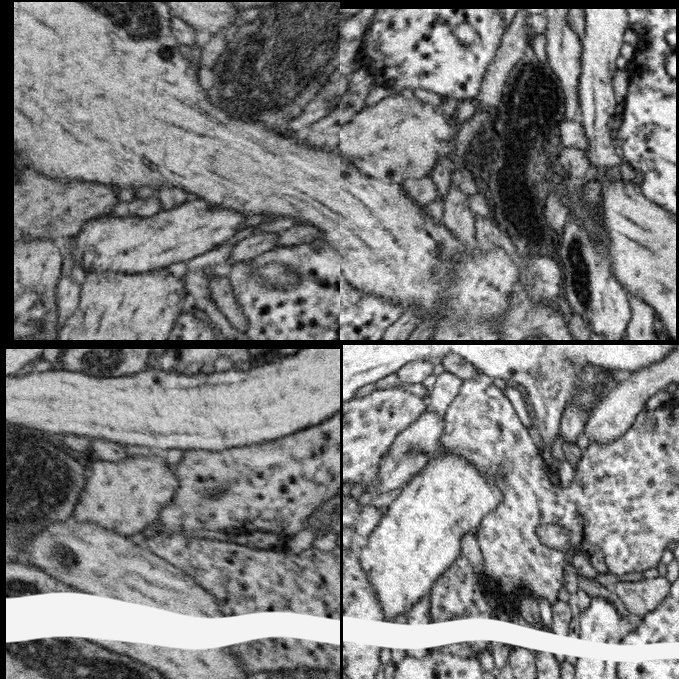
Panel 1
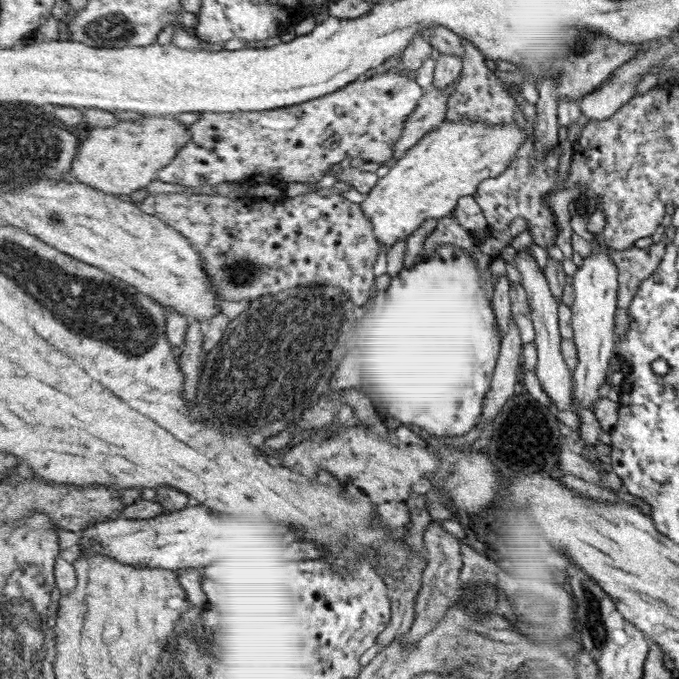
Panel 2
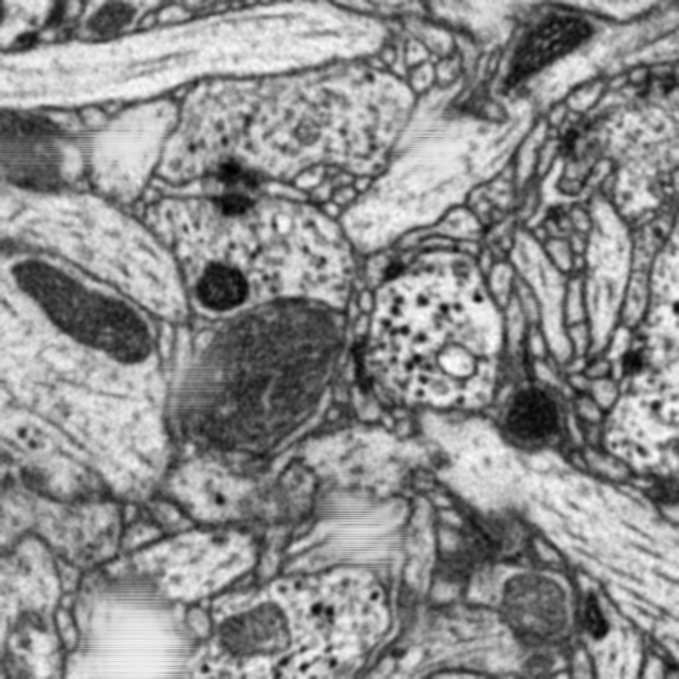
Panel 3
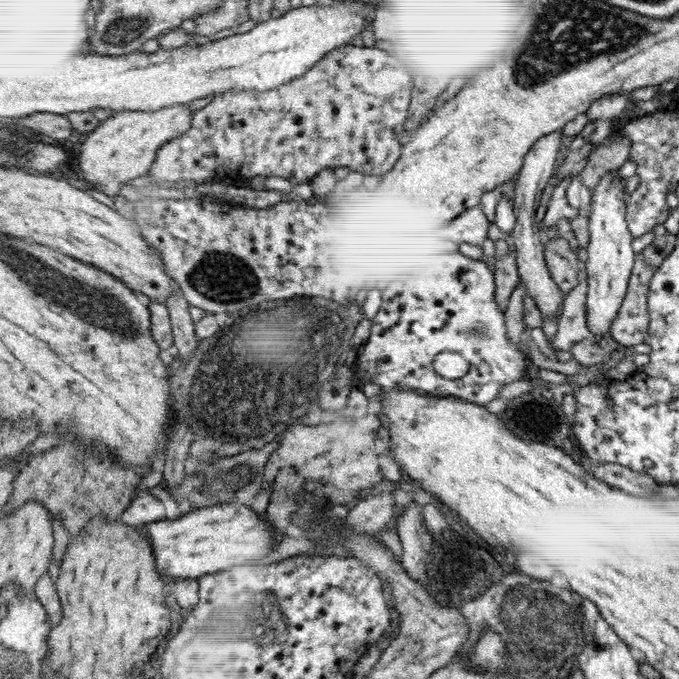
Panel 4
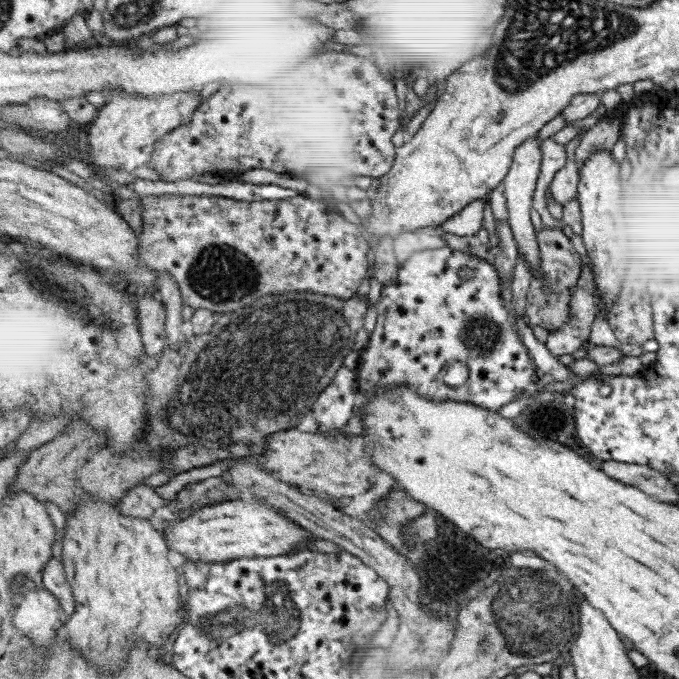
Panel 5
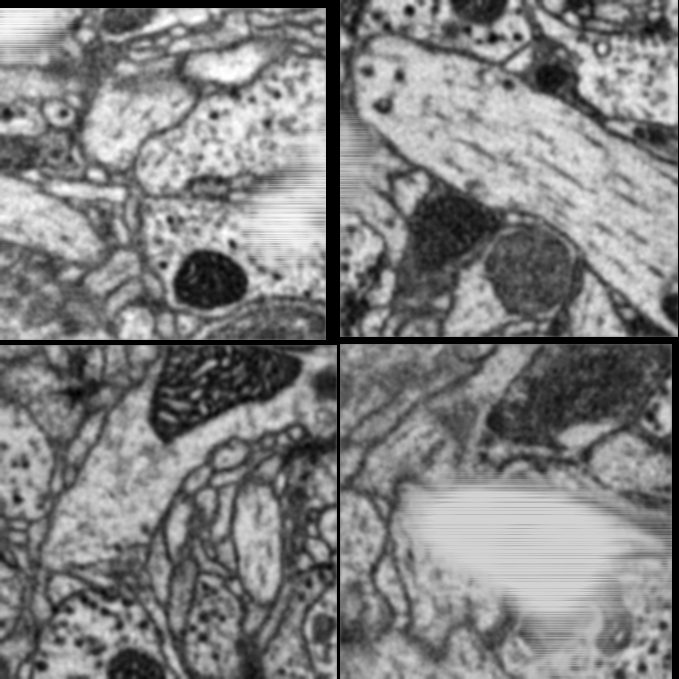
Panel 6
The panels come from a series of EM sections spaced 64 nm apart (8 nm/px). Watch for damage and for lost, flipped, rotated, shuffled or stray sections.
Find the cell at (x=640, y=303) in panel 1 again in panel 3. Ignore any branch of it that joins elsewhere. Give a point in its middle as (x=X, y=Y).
(x=654, y=673)

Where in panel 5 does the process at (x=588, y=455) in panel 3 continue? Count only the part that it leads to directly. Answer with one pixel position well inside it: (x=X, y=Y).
(x=649, y=482)

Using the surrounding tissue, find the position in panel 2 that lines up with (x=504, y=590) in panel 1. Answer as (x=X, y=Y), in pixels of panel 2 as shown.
(x=499, y=242)

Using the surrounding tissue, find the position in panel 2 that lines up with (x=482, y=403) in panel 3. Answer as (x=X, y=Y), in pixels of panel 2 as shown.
(x=476, y=421)

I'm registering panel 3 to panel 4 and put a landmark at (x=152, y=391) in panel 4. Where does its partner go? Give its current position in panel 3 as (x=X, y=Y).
(x=140, y=404)

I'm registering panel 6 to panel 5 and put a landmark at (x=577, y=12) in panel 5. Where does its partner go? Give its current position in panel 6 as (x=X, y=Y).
(x=234, y=357)

